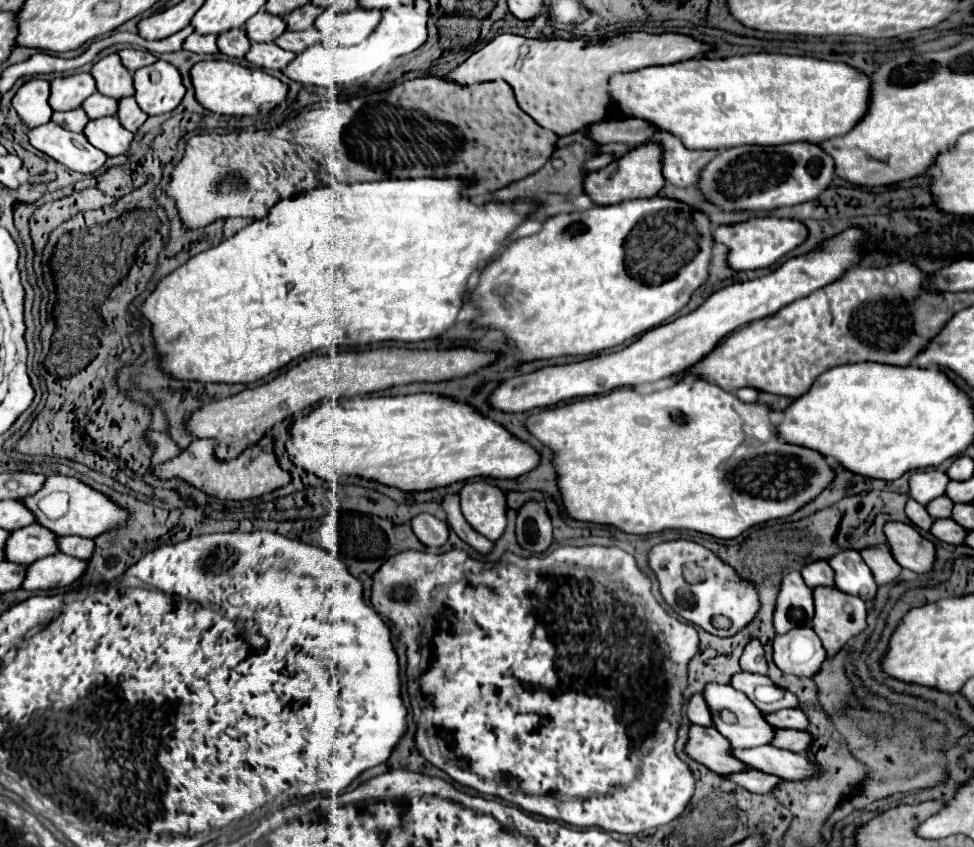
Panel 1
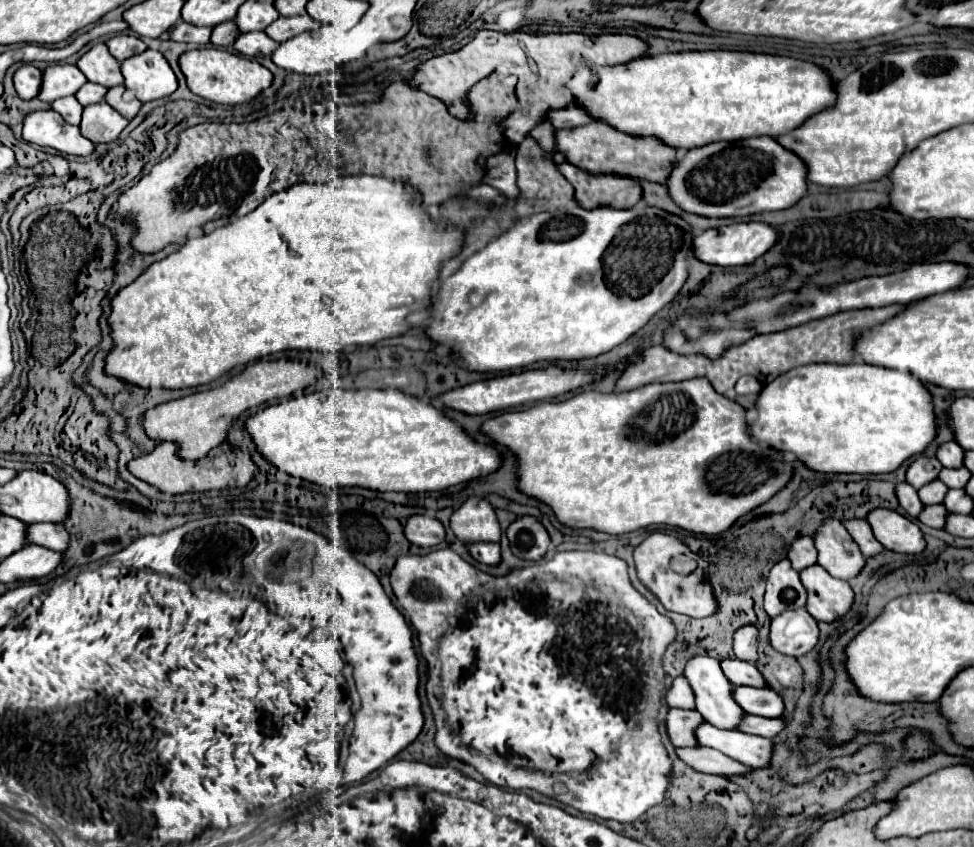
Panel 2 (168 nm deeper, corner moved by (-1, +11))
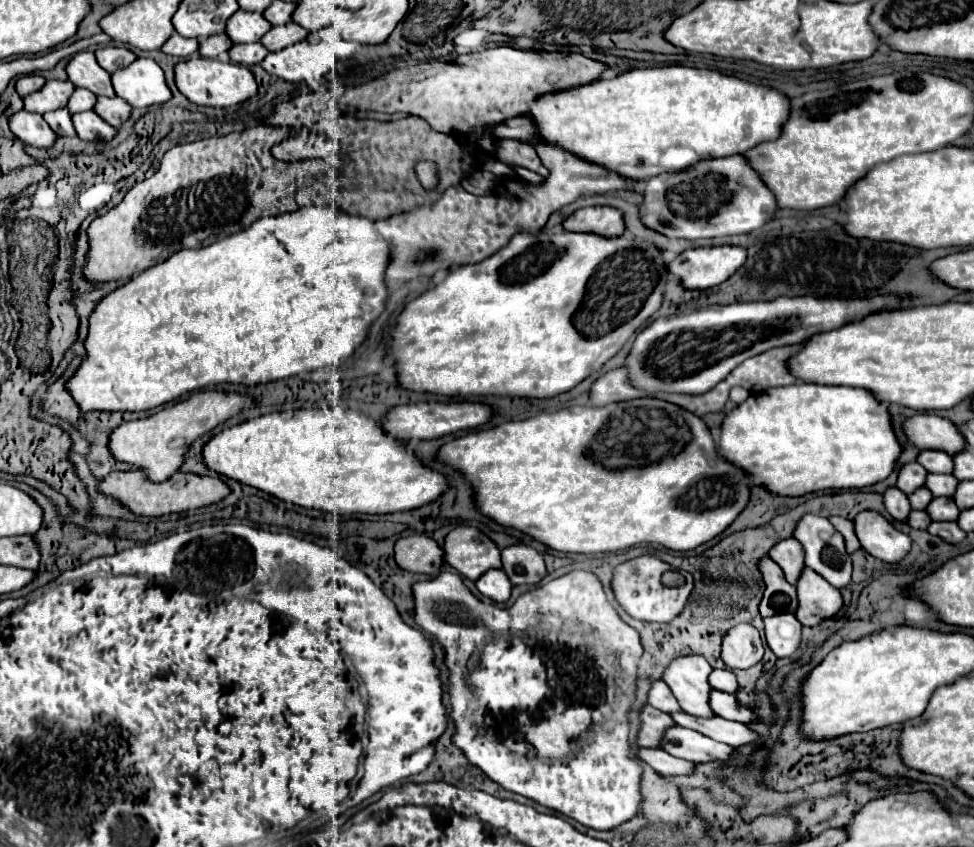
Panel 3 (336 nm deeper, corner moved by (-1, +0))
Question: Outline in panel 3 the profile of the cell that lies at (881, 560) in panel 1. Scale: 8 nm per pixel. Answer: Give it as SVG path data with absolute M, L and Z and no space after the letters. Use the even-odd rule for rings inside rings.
M831 518L831 524L835 526L835 530L845 538L845 544L847 544L847 552L853 554L855 550L859 550L859 540L855 536L855 526L851 520L845 520L845 518Z

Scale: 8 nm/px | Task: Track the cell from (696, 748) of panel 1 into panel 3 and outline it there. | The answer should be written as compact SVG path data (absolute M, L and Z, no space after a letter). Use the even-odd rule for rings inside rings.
M647 704L641 714L641 732L639 732L637 744L643 748L659 748L661 738L665 736L671 724L675 726L675 720L671 718L671 714L661 712Z

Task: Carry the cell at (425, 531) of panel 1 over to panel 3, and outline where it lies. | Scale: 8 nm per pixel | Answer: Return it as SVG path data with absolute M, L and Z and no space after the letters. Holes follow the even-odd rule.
M413 534L395 542L395 560L403 570L437 574L443 564L443 550L433 538L425 534Z

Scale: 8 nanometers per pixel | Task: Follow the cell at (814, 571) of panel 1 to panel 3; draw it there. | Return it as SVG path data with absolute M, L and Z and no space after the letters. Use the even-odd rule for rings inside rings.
M795 538L781 540L779 544L771 548L769 556L783 568L789 584L797 584L797 578L801 576L801 570L805 568L805 550L801 542Z

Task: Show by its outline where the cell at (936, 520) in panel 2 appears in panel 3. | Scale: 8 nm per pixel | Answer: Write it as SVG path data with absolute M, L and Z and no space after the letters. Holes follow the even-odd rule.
M911 512L911 516L909 516L909 520L907 520L907 524L911 526L911 528L917 528L917 530L925 530L929 524L931 524L931 518L929 518L929 514L927 512Z

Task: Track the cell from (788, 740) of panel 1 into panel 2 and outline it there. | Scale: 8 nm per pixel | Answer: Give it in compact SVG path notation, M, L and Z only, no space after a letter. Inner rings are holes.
M745 715L741 725L737 727L737 731L751 733L751 735L761 735L761 737L769 737L771 739L783 727L785 727L785 723L781 719L767 719L767 717L759 717L759 715Z

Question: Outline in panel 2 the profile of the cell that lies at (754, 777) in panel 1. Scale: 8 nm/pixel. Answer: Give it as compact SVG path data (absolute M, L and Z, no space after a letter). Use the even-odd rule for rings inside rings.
M683 747L683 749L675 749L677 757L681 757L681 761L685 761L689 767L701 771L701 773L713 773L713 775L741 775L741 773L749 773L751 767L729 759L727 755L723 755L721 751L709 749L709 747Z

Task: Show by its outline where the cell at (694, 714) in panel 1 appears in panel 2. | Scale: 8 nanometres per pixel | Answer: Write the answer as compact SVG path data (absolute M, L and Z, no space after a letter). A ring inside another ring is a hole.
M675 677L673 685L669 687L669 691L665 693L665 701L669 707L683 707L683 709L695 709L695 695L693 689L689 687L687 679Z

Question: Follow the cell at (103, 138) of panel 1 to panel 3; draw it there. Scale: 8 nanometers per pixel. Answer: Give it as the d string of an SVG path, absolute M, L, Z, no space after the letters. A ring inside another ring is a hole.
M93 110L75 114L73 124L75 124L77 136L85 142L111 142L117 136L117 128L113 128Z

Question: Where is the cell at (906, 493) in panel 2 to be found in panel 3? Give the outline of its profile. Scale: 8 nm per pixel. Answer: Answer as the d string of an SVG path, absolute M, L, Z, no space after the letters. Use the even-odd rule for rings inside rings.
M889 488L885 494L883 494L883 500L885 500L885 506L887 506L887 512L895 518L895 520L901 520L905 522L911 514L911 502L907 498L905 492L901 492L899 488Z

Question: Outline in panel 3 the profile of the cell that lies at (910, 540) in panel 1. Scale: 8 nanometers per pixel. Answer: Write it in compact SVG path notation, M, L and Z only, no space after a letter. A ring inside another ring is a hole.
M865 510L855 518L855 534L861 546L883 562L899 562L911 550L911 538L895 530L881 514Z

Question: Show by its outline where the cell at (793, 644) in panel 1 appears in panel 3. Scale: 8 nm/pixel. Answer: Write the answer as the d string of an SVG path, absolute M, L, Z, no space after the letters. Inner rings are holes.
M789 612L765 618L765 638L777 658L789 658L799 650L801 628L801 622Z

